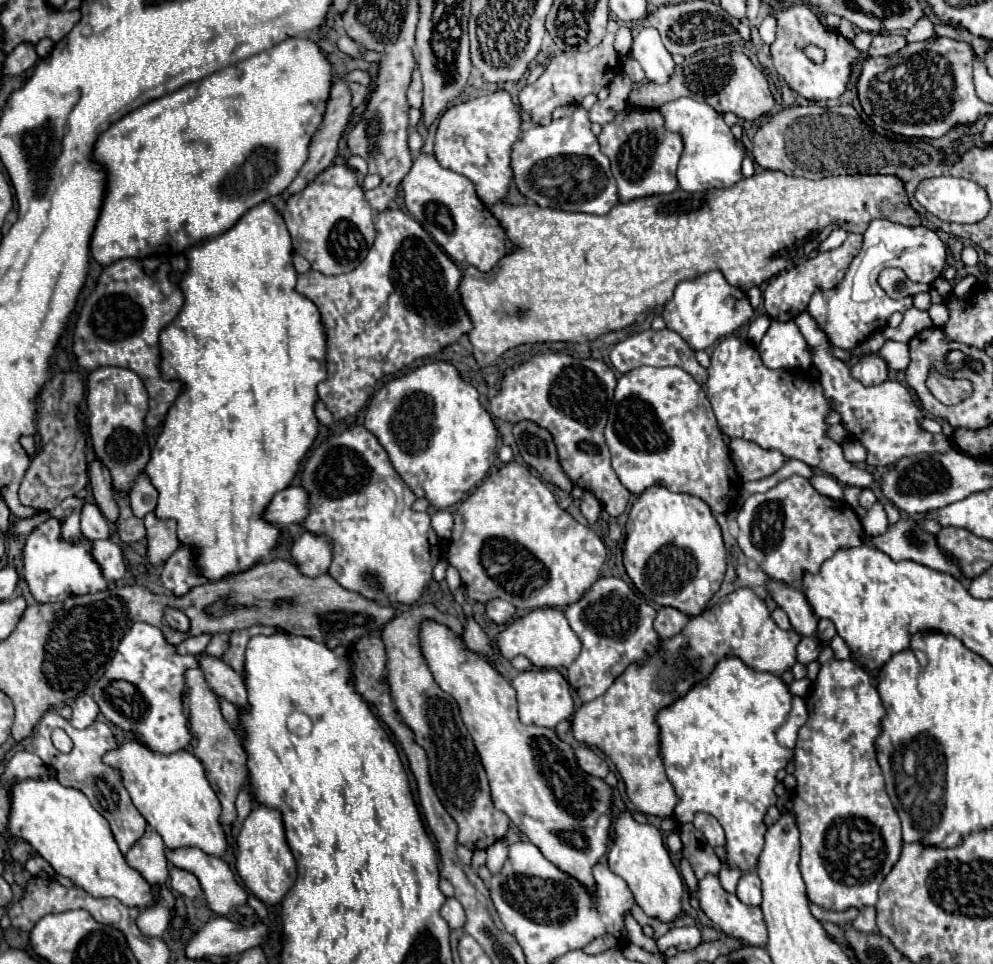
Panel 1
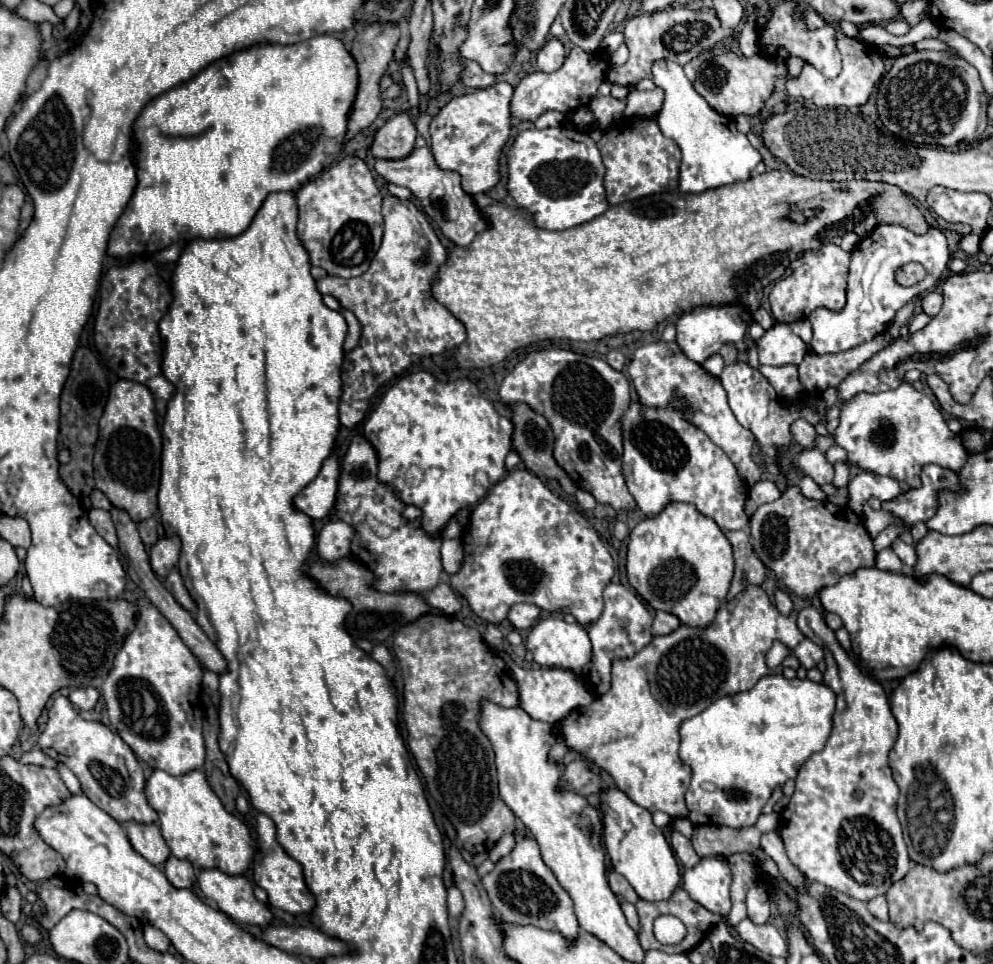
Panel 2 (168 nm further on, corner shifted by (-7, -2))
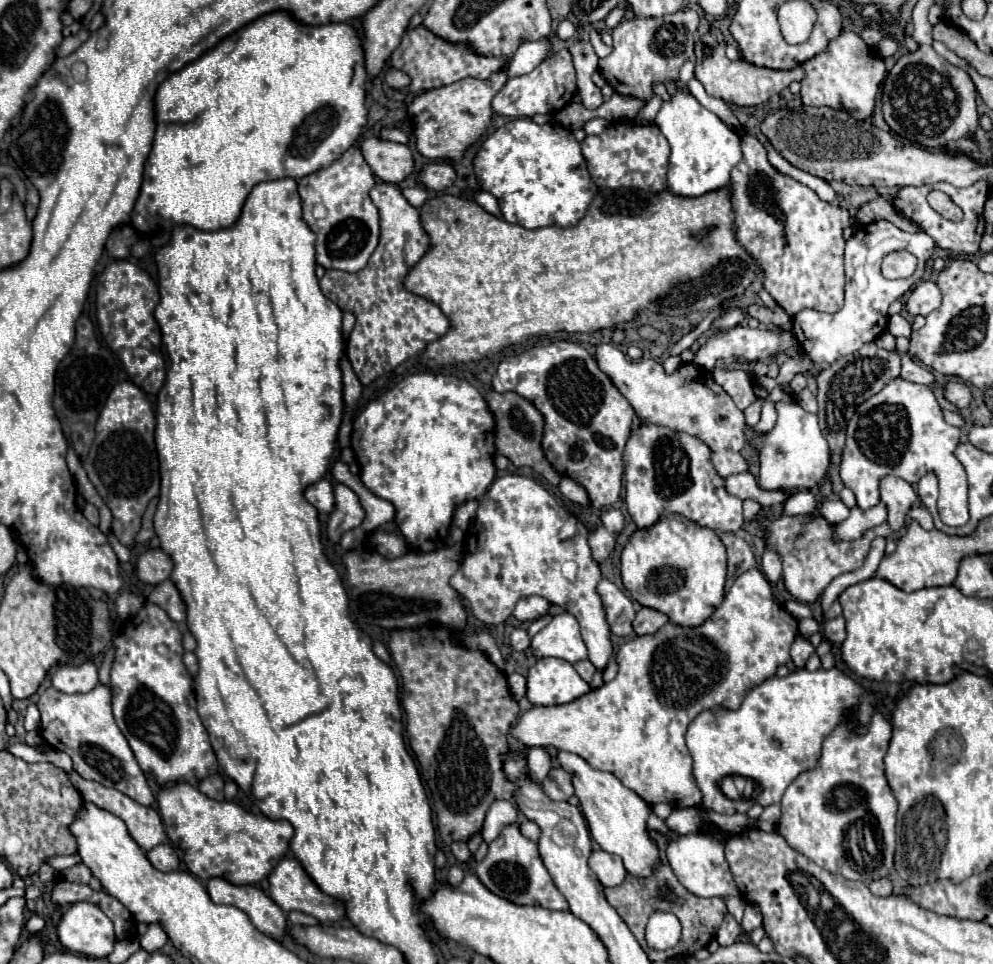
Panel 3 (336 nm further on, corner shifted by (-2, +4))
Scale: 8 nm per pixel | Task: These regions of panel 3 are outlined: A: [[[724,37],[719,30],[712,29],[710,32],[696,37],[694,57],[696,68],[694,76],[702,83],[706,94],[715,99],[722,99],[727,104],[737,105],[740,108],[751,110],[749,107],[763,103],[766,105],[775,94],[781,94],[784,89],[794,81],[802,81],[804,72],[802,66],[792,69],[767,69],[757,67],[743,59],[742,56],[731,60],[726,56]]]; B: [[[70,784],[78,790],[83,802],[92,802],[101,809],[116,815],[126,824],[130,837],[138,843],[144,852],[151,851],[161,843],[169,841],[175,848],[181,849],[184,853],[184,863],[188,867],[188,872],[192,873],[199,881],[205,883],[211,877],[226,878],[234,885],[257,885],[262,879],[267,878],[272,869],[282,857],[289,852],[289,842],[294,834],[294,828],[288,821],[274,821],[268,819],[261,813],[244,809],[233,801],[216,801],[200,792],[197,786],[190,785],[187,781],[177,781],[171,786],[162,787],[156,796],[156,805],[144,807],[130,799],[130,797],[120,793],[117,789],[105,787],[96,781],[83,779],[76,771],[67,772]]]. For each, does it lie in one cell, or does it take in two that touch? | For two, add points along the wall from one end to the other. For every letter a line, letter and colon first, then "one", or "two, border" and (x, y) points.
A: one
B: two, border (155, 806), (162, 823), (168, 840)

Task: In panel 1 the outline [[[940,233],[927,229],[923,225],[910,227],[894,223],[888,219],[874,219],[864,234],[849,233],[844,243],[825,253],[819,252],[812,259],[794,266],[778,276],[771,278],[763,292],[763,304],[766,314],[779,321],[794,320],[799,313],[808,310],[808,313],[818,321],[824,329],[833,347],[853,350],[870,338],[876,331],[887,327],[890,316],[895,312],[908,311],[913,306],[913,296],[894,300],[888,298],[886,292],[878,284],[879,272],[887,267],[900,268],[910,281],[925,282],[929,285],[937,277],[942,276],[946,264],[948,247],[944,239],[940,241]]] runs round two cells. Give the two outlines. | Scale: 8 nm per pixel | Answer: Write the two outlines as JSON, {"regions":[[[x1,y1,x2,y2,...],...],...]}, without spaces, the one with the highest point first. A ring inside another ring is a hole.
{"regions":[[[874,219,870,226,867,227,863,234,863,243,860,252,856,254,852,263,848,267,848,271,844,274,842,281,832,287,832,289,818,289,811,295,808,313,818,321,821,329,824,329,830,343,833,347,840,349,853,350,870,338,876,331,881,331,887,327,890,316,895,312,908,311,913,306,913,296,904,297,894,300,888,298,886,292,878,284,877,277,879,272,887,267,900,268,910,281,925,282,929,285,935,281,937,277,942,276,946,264,946,255,948,247,944,239,940,241,940,233,927,229,923,225,910,227,894,223,888,219]],[[850,232,844,243,837,249,831,249,831,251,825,253,819,252,812,259,801,261,794,268,780,272,778,276,771,278,768,287,765,289,766,291,763,292,763,304,766,314,779,321,794,320,799,313,807,310,811,295,816,290,832,289,842,281,850,263,854,260,856,254,860,252,862,243,863,234]]]}

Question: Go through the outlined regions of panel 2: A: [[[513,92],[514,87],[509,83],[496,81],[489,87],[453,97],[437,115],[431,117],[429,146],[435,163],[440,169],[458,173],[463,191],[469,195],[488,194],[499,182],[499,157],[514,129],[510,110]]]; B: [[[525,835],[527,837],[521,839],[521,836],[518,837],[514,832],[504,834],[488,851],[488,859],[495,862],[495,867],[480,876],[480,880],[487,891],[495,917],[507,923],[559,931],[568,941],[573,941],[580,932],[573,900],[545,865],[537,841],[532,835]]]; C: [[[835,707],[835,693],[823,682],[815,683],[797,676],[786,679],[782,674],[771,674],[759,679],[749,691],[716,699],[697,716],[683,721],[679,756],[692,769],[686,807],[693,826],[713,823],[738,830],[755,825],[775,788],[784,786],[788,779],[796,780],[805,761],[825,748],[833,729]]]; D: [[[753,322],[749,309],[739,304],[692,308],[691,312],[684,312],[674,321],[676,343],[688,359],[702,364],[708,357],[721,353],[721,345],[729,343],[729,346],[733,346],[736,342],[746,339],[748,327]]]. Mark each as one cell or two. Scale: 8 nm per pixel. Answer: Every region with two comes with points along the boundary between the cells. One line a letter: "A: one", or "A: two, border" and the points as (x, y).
A: one
B: two, border (517, 836), (512, 849), (495, 862)
C: one
D: one

